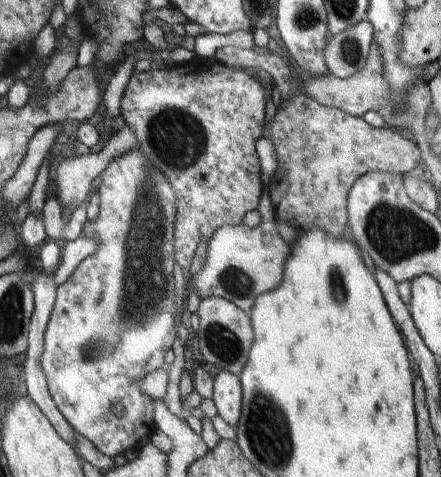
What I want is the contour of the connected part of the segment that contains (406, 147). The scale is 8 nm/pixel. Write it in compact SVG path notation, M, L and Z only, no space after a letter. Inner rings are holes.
M295 94L291 100L281 102L281 106L283 108L275 114L271 126L265 120L263 136L271 140L277 152L277 170L269 184L269 198L275 210L273 218L285 222L293 230L299 232L325 230L335 238L345 238L347 236L347 194L359 176L367 172L403 174L415 168L417 164L421 164L417 146L403 132L397 132L387 126L375 130L363 118L355 118L337 108L325 108L317 100L301 94Z

